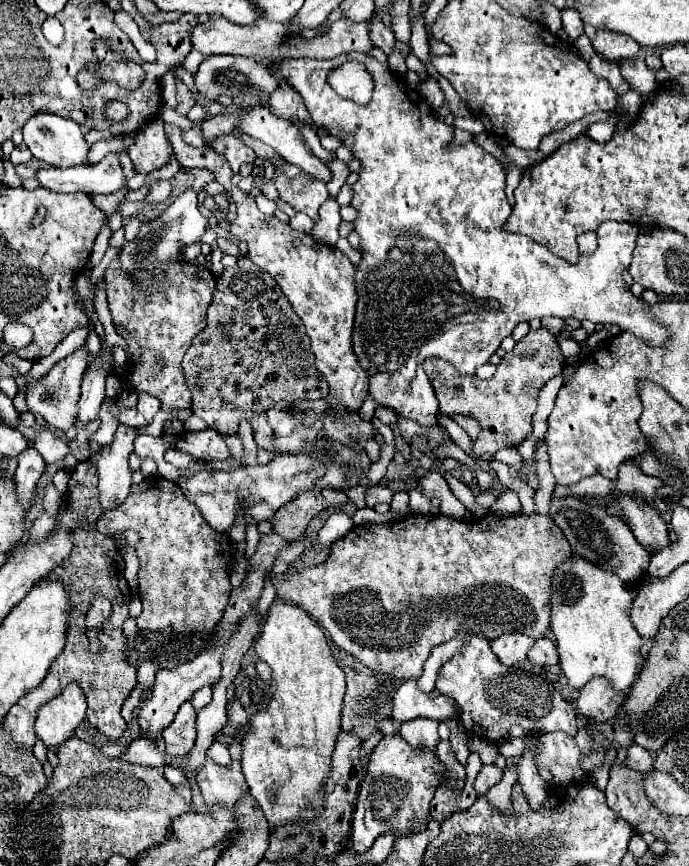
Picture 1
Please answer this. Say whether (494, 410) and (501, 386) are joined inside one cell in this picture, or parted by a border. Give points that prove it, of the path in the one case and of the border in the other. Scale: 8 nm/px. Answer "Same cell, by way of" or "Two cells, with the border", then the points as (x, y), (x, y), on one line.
Same cell, by way of (498, 412)

